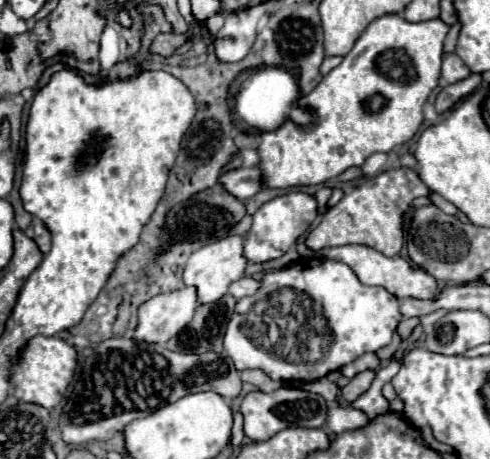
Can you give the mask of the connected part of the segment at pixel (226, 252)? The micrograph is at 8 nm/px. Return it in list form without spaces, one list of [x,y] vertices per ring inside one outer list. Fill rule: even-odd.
[[[225,237],[225,239],[219,239],[215,243],[209,243],[201,249],[197,249],[187,265],[185,265],[185,271],[183,271],[183,283],[187,287],[195,287],[197,289],[197,303],[199,305],[205,305],[205,303],[215,303],[217,299],[221,299],[223,295],[227,295],[229,291],[229,285],[237,279],[243,277],[243,271],[245,271],[245,257],[243,257],[243,237]]]

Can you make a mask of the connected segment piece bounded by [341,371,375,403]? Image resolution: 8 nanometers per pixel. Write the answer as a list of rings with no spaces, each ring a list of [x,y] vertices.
[[[363,371],[363,373],[355,375],[355,377],[351,379],[351,383],[341,389],[343,399],[345,399],[347,403],[353,403],[357,397],[361,397],[361,395],[371,387],[373,379],[375,379],[375,371]]]

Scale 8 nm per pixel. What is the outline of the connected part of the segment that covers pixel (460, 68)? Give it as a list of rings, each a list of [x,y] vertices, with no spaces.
[[[449,53],[443,57],[443,67],[441,67],[441,77],[445,83],[457,83],[457,81],[463,81],[471,75],[469,67],[455,55],[455,53]]]

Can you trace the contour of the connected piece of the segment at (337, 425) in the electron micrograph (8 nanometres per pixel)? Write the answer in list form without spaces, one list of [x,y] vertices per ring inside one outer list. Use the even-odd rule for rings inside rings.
[[[333,405],[329,407],[329,413],[327,413],[327,429],[335,435],[339,433],[345,433],[349,429],[359,429],[359,427],[365,427],[369,423],[367,415],[353,409],[353,407],[339,407],[339,405]]]

